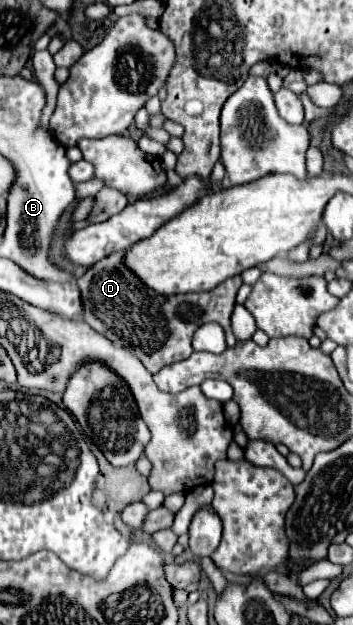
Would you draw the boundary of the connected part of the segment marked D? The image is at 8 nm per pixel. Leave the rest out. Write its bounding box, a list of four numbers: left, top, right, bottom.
[77,251,241,373]

